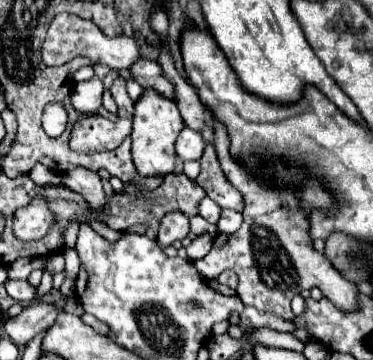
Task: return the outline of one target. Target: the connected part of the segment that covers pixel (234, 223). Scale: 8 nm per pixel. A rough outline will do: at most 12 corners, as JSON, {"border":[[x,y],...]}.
{"border":[[225,208],[217,222],[219,232],[233,234],[243,216]]}

